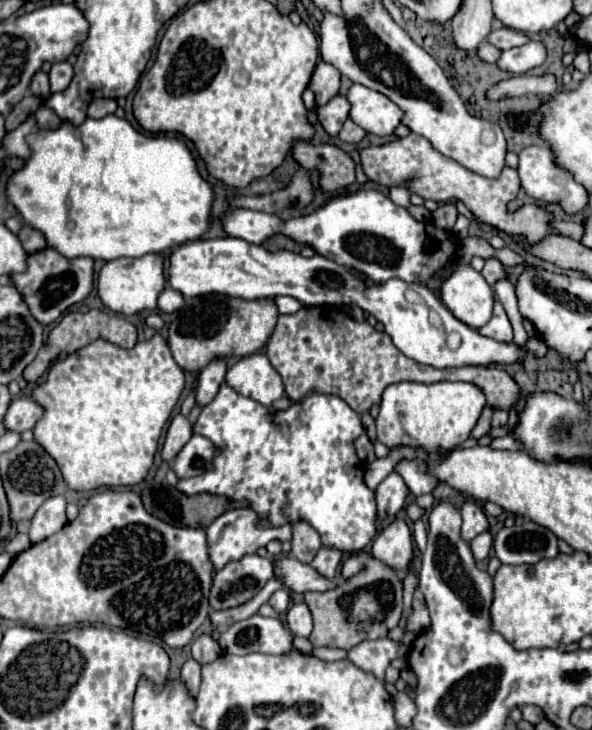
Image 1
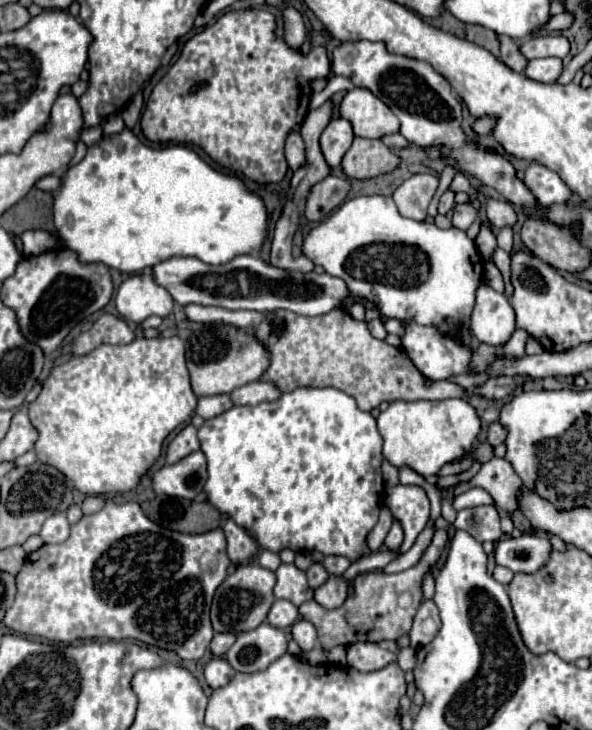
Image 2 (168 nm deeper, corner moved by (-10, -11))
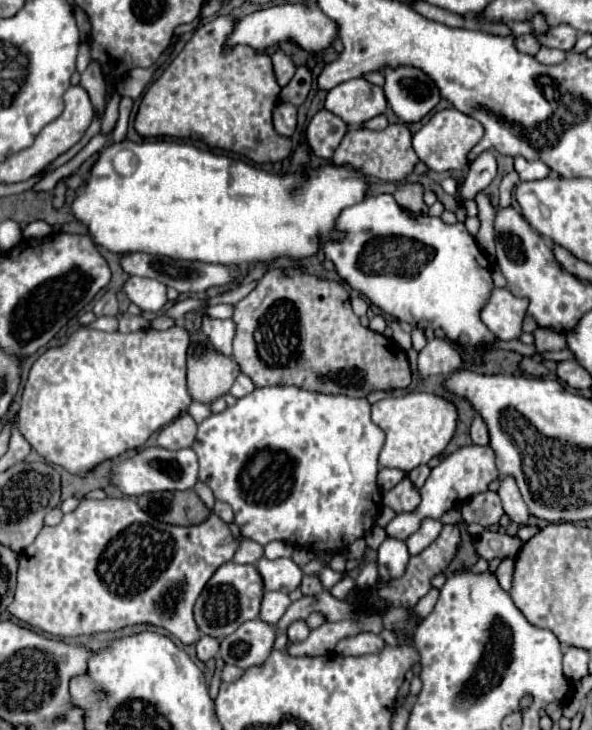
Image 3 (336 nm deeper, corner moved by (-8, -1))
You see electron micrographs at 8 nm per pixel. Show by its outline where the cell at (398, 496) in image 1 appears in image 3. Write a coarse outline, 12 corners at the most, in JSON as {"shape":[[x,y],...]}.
{"shape":[[389,537],[379,547],[379,581],[405,573],[409,551]]}

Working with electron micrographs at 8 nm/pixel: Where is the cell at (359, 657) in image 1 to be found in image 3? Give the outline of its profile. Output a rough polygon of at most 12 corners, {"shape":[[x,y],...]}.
{"shape":[[359,633],[337,643],[341,655],[369,655],[385,647],[375,633]]}

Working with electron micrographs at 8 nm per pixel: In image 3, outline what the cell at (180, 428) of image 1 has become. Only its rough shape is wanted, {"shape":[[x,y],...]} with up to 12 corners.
{"shape":[[179,415],[157,435],[163,449],[191,447],[193,417]]}

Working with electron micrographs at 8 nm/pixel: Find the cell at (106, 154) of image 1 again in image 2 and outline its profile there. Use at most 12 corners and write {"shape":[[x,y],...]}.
{"shape":[[129,129],[65,171],[81,263],[259,251],[267,213],[189,146]]}

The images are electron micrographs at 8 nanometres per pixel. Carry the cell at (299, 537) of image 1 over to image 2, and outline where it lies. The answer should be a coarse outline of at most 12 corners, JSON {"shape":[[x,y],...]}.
{"shape":[[319,561],[307,569],[313,589],[327,581],[327,569]]}

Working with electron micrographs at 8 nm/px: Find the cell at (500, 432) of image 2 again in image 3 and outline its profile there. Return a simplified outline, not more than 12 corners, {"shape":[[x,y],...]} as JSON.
{"shape":[[481,417],[473,419],[471,441],[475,445],[487,445],[489,433]]}

